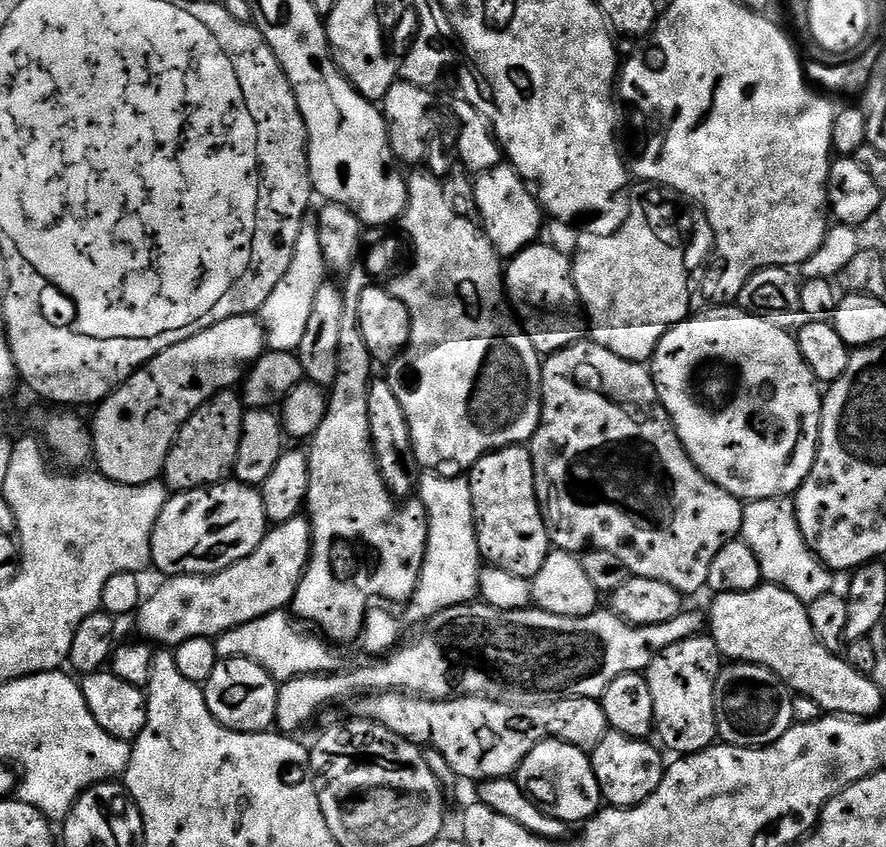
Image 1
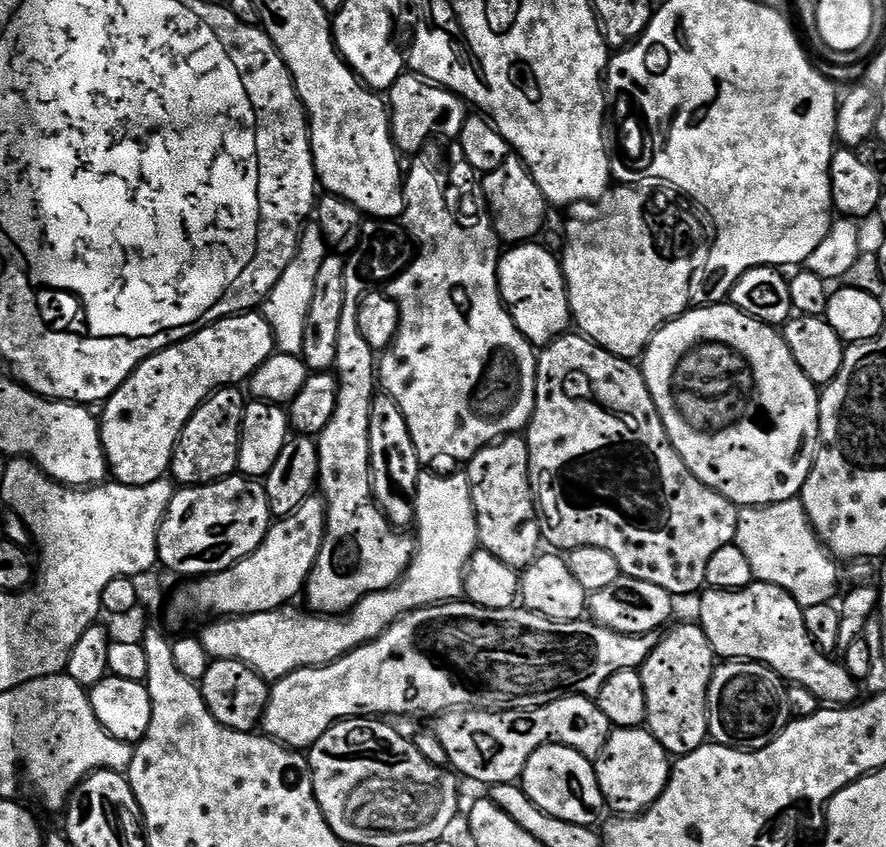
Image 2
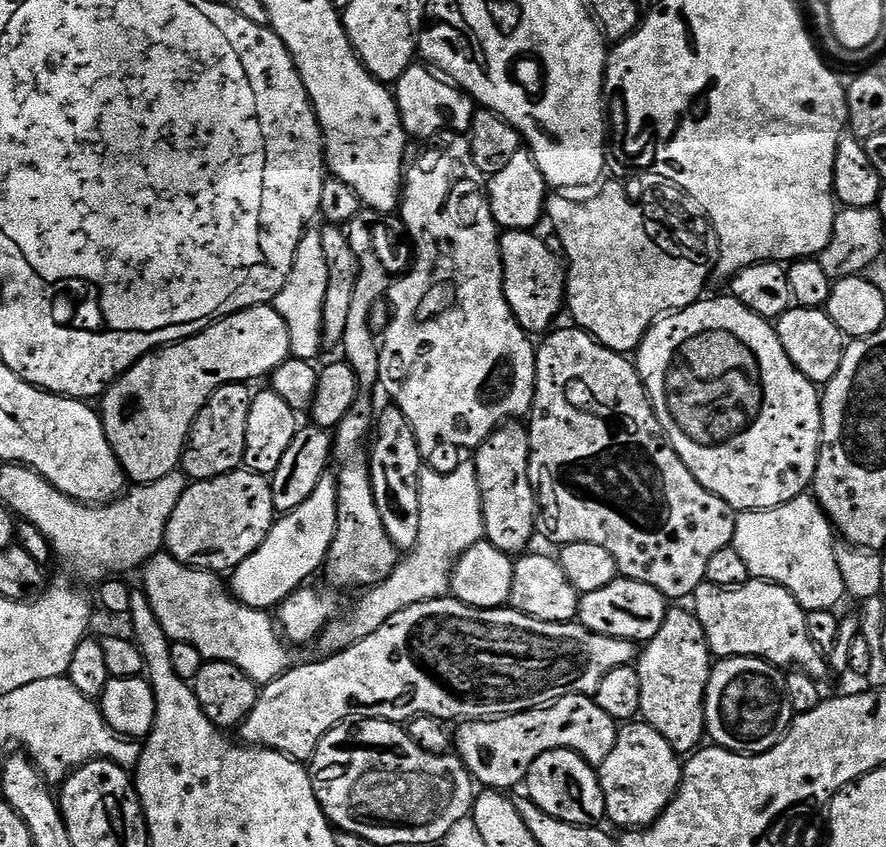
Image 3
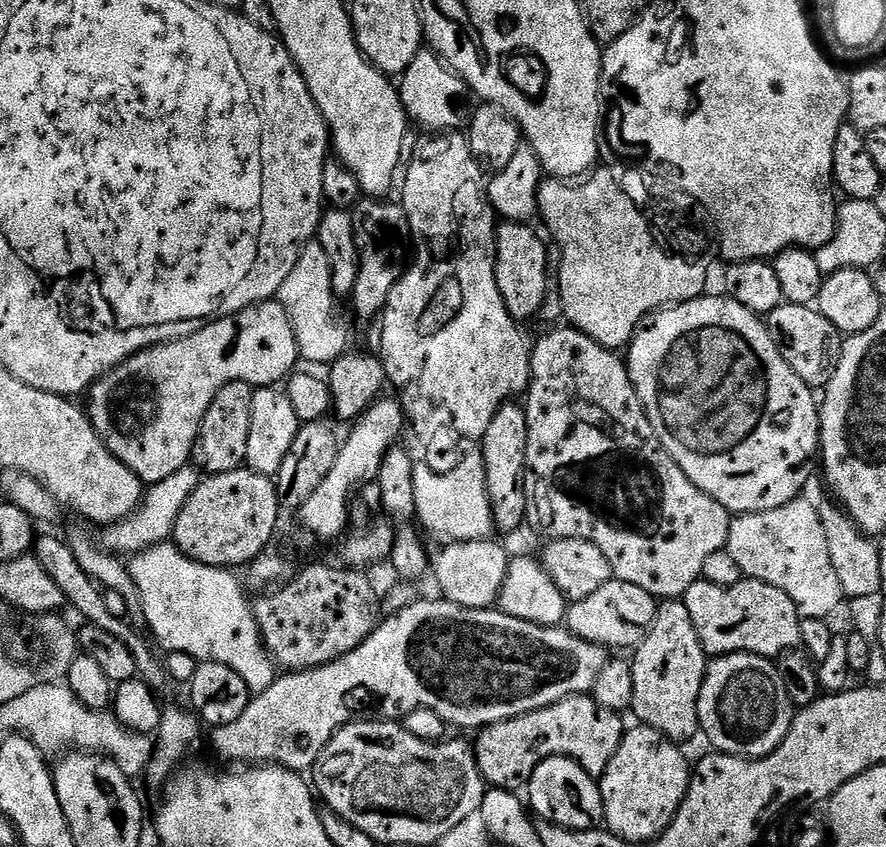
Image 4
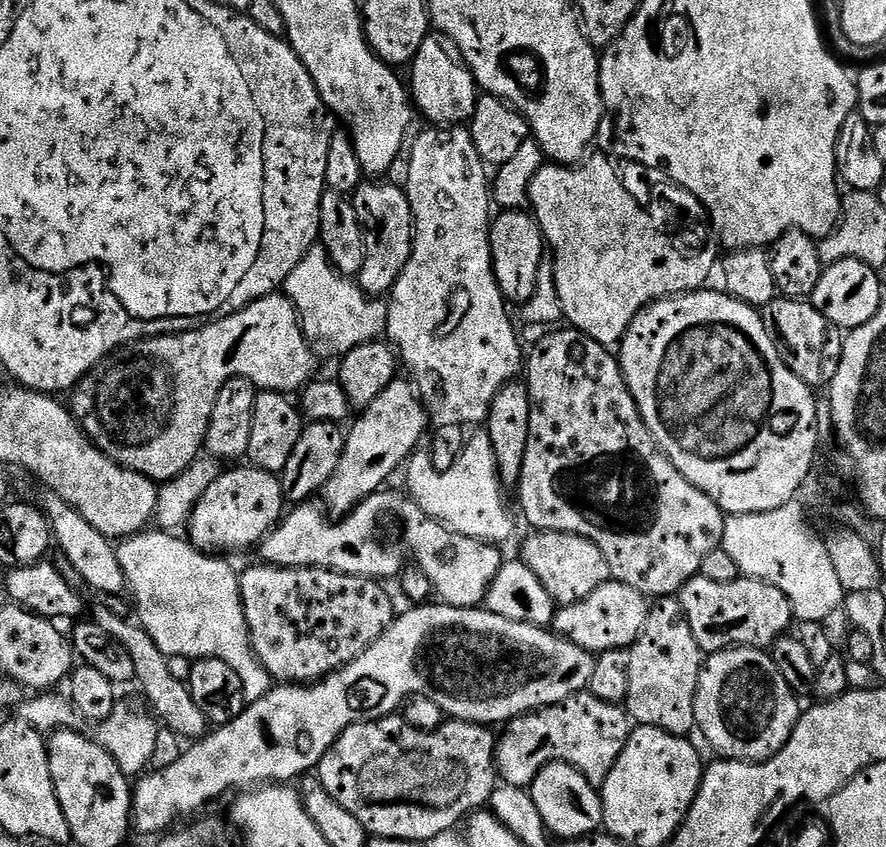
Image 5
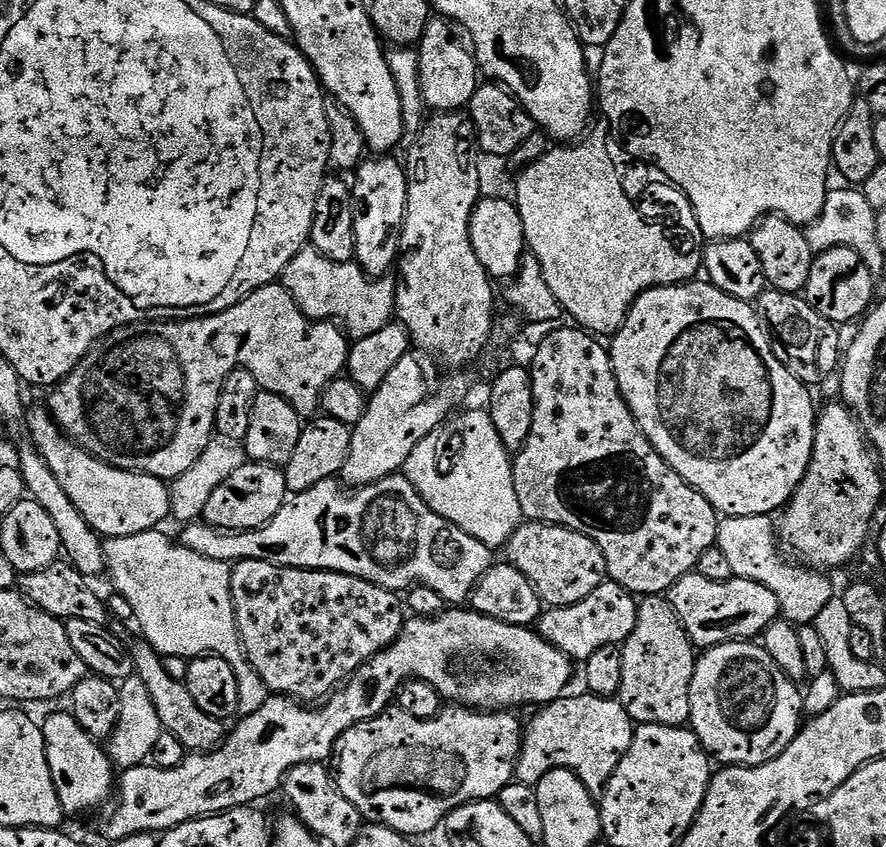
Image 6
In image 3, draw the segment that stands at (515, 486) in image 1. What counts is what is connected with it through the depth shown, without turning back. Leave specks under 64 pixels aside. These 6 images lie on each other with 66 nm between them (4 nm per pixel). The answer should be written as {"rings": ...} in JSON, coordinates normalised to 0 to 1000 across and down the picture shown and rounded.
{"rings":[[[574,498],[559,505],[535,534],[540,560],[540,579],[546,599],[546,632],[562,649],[587,654],[607,628],[605,581],[600,577],[596,547],[598,517],[595,504],[587,498]]]}

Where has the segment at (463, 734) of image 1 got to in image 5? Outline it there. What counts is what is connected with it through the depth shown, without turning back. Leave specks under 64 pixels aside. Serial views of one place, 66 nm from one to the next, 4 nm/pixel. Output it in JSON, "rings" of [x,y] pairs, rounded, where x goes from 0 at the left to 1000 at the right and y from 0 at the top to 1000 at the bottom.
{"rings":[[[660,815],[639,824],[620,836],[607,836],[595,845],[584,845],[574,850],[568,861],[560,880],[560,909],[563,920],[576,928],[585,928],[593,933],[599,932],[603,919],[619,902],[642,902],[653,909],[667,926],[674,928],[684,923],[684,914],[693,909],[693,900],[698,900],[698,890],[707,881],[709,869],[716,858],[708,839],[701,832],[685,831],[679,824],[670,824],[667,817]]]}

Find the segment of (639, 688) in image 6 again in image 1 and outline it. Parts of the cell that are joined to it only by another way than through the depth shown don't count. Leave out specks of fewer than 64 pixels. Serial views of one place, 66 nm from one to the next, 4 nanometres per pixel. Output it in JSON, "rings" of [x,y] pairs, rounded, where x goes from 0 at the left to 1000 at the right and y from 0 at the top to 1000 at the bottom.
{"rings":[[[791,749],[781,751],[778,756],[765,758],[752,767],[744,770],[736,779],[736,785],[729,791],[734,821],[738,823],[739,868],[745,868],[744,877],[751,884],[763,888],[767,893],[781,893],[805,882],[809,877],[810,865],[806,848],[806,810],[813,798],[815,776],[810,763],[804,757],[802,750]]]}

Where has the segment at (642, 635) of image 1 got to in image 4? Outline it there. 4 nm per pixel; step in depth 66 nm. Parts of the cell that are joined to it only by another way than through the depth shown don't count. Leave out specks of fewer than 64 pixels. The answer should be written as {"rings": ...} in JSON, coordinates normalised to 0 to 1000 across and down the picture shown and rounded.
{"rings":[[[470,706],[457,718],[446,719],[439,726],[442,727],[439,732],[438,728],[430,731],[418,749],[418,753],[413,753],[413,758],[409,758],[409,763],[404,763],[395,772],[391,772],[368,786],[351,789],[344,793],[325,793],[324,796],[313,797],[309,810],[305,810],[305,815],[290,817],[281,825],[278,838],[273,838],[270,848],[264,848],[264,852],[260,852],[249,860],[238,861],[239,883],[244,887],[245,895],[258,897],[262,901],[258,903],[262,904],[315,904],[317,907],[328,907],[331,911],[342,913],[343,907],[351,908],[356,903],[357,896],[363,890],[363,885],[370,880],[372,871],[377,871],[377,867],[381,861],[389,860],[393,855],[400,855],[404,850],[447,852],[473,836],[490,838],[490,843],[494,843],[500,848],[502,856],[510,858],[511,855],[515,860],[537,860],[536,862],[542,862],[550,856],[561,855],[568,850],[574,850],[581,845],[588,845],[595,841],[629,831],[631,826],[638,826],[640,822],[667,818],[670,800],[675,800],[679,786],[684,786],[684,782],[688,777],[687,766],[652,753],[648,747],[642,746],[640,740],[624,739],[614,741],[611,737],[599,737],[593,732],[576,730],[570,723],[563,720],[523,718],[516,713],[509,713],[509,711],[500,706],[491,707],[474,708],[474,706]]]}

